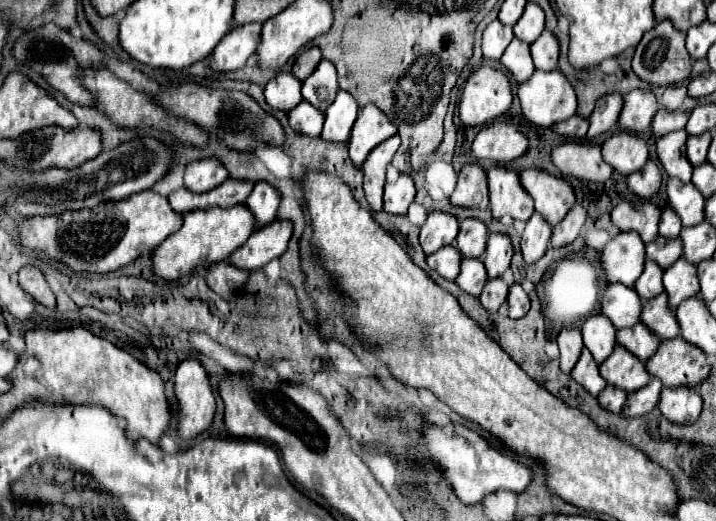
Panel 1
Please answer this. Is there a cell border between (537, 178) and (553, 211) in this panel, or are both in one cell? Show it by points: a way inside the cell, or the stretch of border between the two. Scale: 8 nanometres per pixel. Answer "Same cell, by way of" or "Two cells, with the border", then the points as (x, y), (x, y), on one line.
Same cell, by way of (542, 194)

